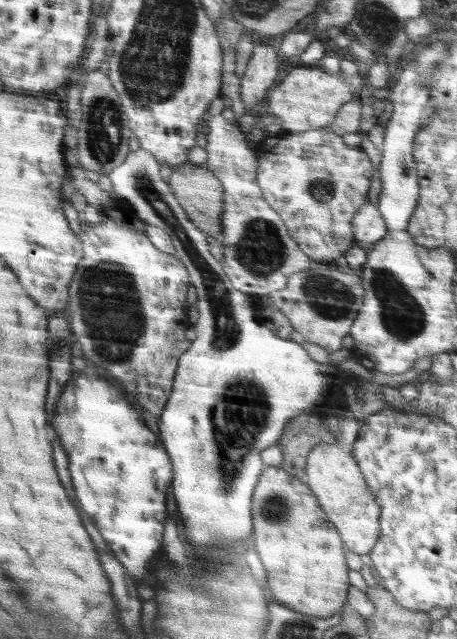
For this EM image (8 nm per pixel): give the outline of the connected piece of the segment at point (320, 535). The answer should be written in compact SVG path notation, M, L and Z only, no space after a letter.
M269 466L259 477L259 484L253 494L253 540L267 572L267 582L275 600L305 615L329 618L339 613L347 603L350 587L345 544L341 542L335 526L321 509L317 497L304 479L288 474L281 466Z

